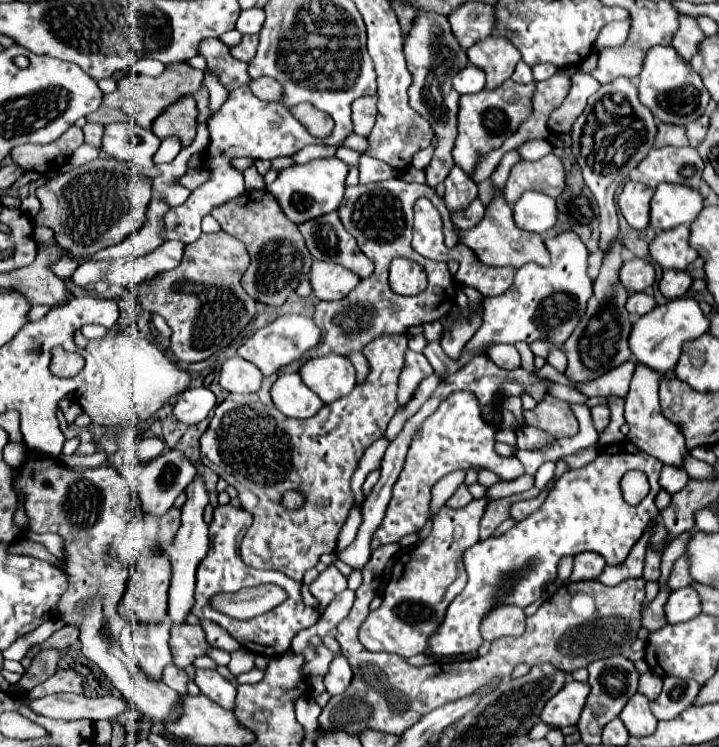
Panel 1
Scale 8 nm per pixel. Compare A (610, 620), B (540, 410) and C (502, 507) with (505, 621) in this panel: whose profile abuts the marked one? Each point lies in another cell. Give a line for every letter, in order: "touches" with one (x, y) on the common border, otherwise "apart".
A: touches (513, 636)
B: apart
C: apart

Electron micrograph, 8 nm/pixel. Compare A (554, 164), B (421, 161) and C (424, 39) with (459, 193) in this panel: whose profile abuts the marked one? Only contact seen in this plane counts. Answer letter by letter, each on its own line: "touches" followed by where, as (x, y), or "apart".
A: apart
B: apart
C: touches (447, 173)

